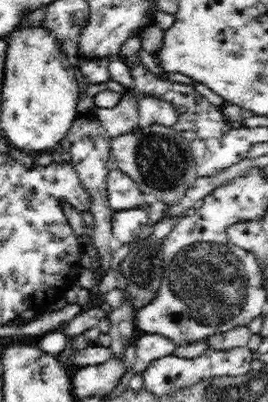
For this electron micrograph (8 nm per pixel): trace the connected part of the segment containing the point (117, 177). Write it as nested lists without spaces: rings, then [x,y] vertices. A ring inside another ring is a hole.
[[[115,167],[109,173],[107,195],[112,210],[133,209],[136,206],[147,206],[143,201],[145,194],[135,181]]]

